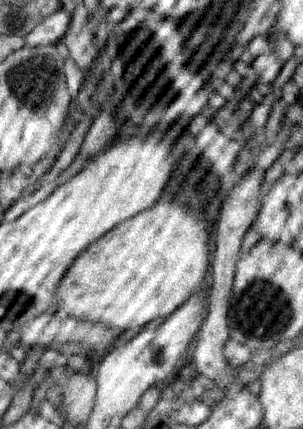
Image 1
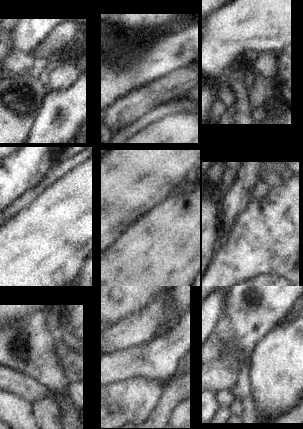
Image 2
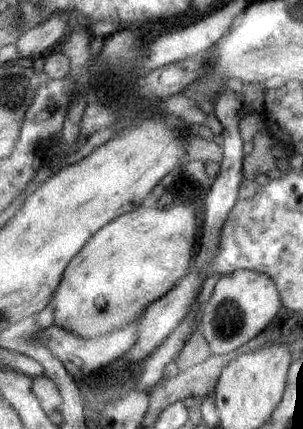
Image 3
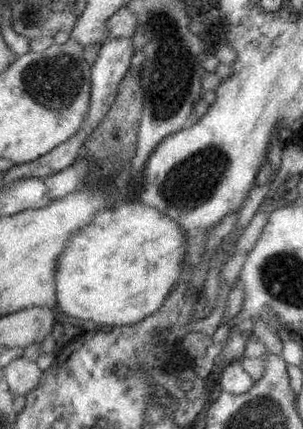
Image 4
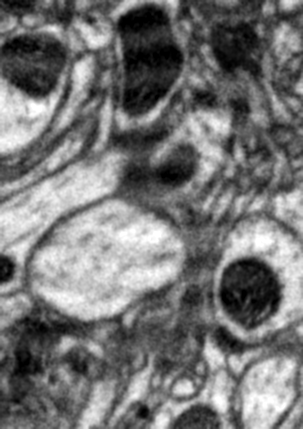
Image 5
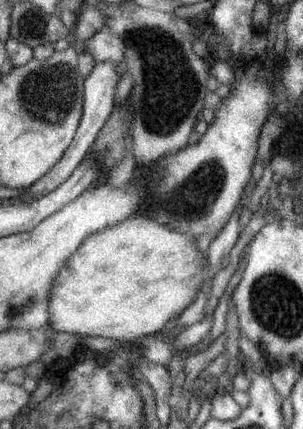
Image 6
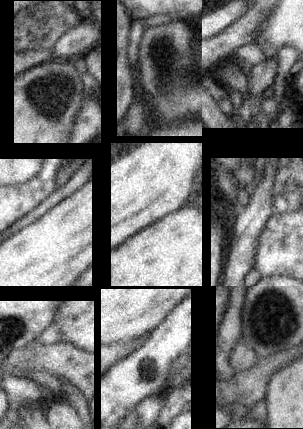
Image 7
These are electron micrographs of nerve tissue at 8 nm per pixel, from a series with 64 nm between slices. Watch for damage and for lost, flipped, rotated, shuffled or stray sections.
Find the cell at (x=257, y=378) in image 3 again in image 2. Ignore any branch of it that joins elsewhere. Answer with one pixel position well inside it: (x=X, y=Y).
(x=283, y=365)

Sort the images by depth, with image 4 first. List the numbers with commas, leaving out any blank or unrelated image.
4, 6, 5, 1, 7, 3, 2

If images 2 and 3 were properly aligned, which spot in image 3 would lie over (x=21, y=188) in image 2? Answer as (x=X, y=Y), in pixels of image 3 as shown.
(x=6, y=195)

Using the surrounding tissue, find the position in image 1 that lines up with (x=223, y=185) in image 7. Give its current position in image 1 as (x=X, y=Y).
(x=209, y=149)

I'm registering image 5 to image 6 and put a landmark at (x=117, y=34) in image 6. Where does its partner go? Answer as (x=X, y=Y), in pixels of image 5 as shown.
(x=113, y=21)

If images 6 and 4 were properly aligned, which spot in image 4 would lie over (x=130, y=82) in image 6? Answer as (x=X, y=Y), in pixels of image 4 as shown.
(x=136, y=63)

